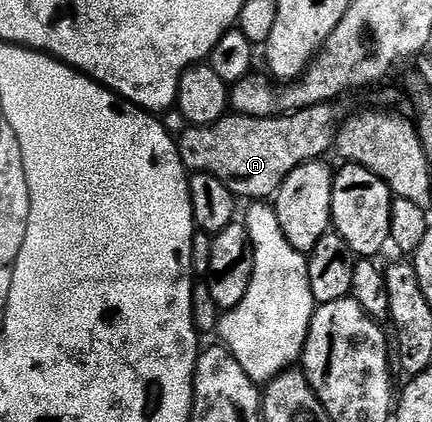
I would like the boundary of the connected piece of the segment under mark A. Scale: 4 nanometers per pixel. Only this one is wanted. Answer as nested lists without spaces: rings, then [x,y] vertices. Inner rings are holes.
[[[321,102],[309,106],[306,110],[282,112],[272,118],[253,118],[247,114],[235,113],[233,116],[222,118],[212,126],[185,127],[182,138],[177,139],[178,151],[187,171],[200,174],[211,174],[226,183],[226,186],[239,199],[270,200],[284,184],[284,180],[300,164],[321,159],[335,149],[340,117],[337,105]]]

